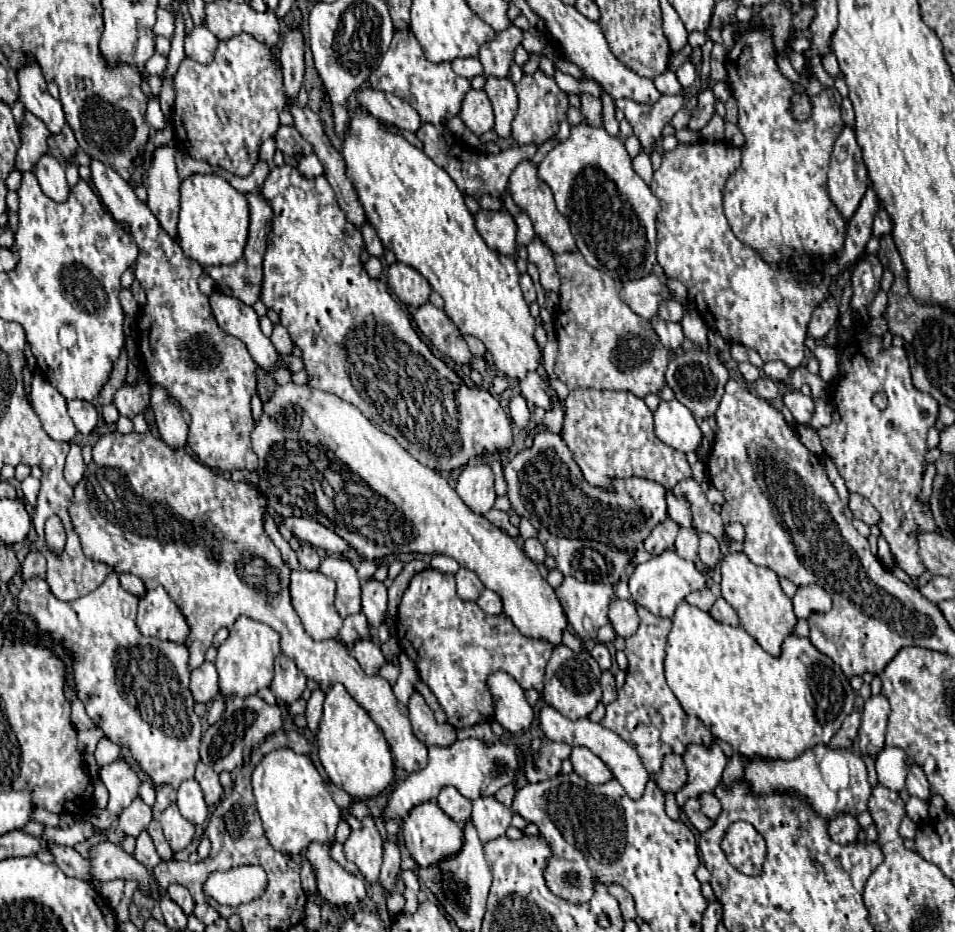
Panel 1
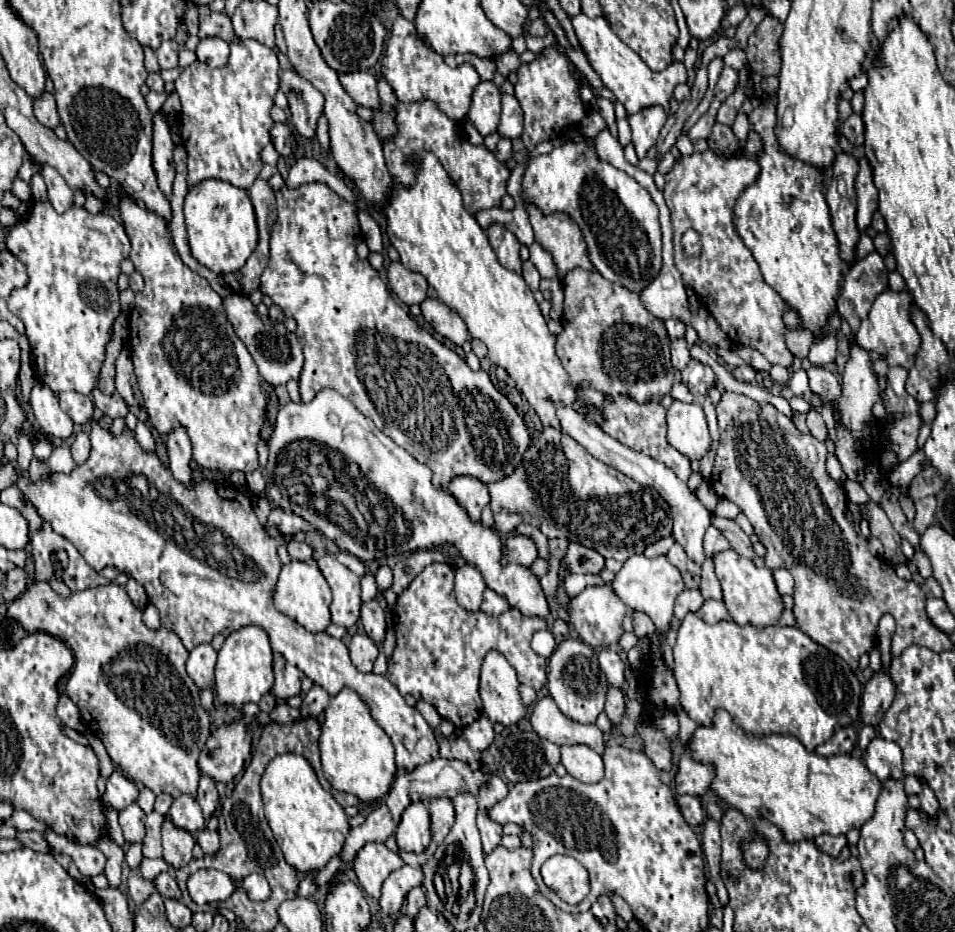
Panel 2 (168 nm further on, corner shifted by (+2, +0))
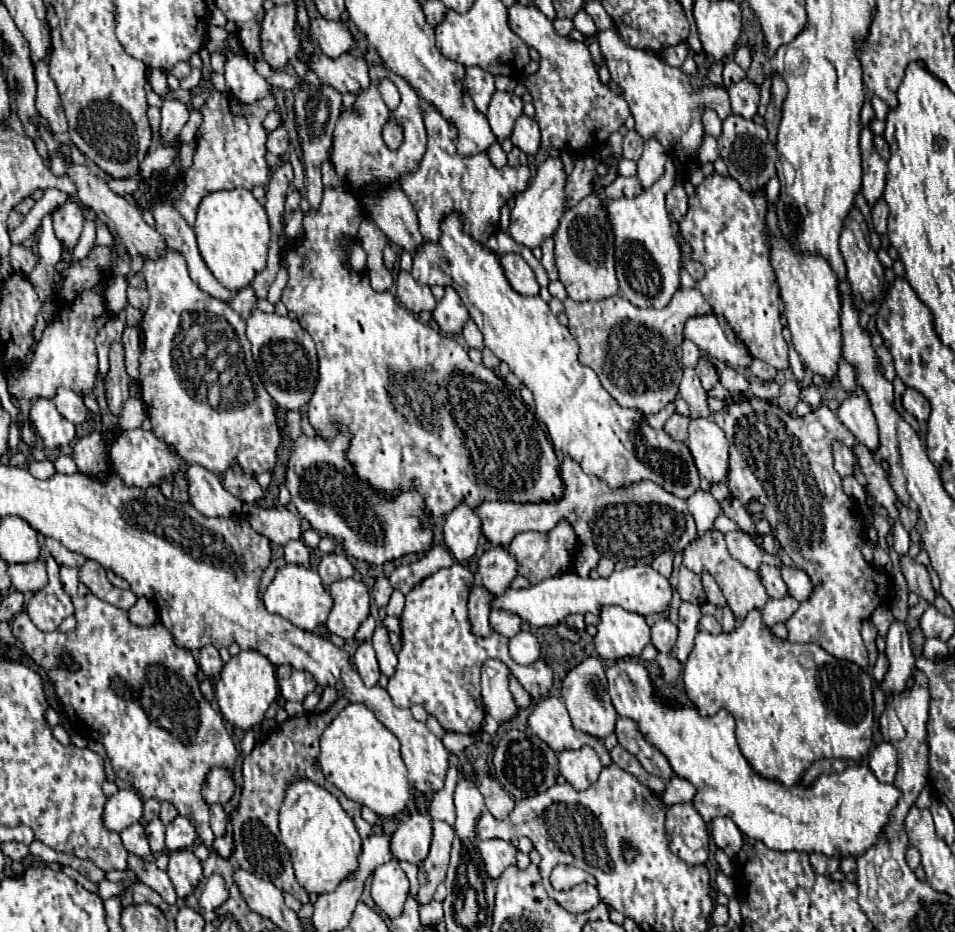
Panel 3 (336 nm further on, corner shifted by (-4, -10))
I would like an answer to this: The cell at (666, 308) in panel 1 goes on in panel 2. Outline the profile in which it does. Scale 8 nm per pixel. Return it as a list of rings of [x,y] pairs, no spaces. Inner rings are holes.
[[[667,319],[665,327],[667,327],[667,333],[669,333],[671,339],[683,337],[683,333],[685,333],[685,323],[679,321],[679,319]]]

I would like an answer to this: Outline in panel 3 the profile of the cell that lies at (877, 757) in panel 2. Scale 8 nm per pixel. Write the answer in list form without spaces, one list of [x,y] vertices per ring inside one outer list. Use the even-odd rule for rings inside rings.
[[[889,741],[879,743],[869,755],[869,767],[881,783],[893,783],[897,773],[897,749]]]

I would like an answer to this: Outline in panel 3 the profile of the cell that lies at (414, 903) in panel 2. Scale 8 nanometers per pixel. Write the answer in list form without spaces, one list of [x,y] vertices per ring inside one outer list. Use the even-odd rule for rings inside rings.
[[[433,821],[433,841],[429,855],[419,863],[419,903],[433,899],[437,885],[445,879],[449,867],[449,853],[453,843],[453,827],[443,821]]]

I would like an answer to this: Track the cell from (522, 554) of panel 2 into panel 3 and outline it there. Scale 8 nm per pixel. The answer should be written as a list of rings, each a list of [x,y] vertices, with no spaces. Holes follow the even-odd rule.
[[[493,547],[477,559],[477,575],[487,591],[503,593],[517,577],[517,565],[505,547]]]

